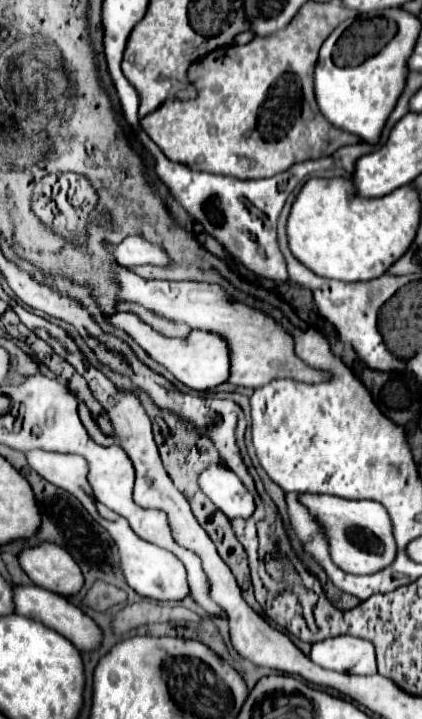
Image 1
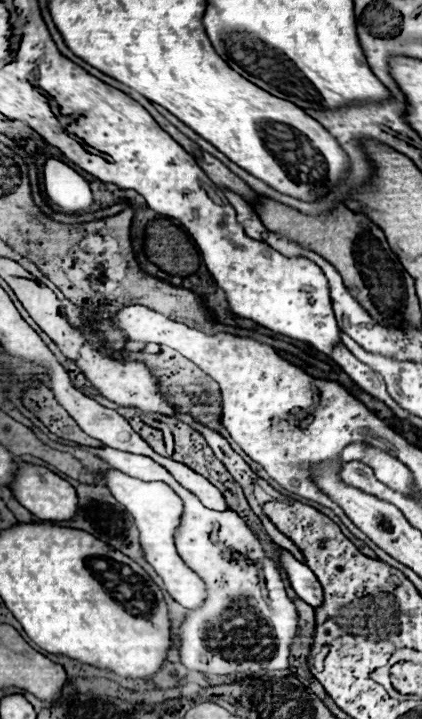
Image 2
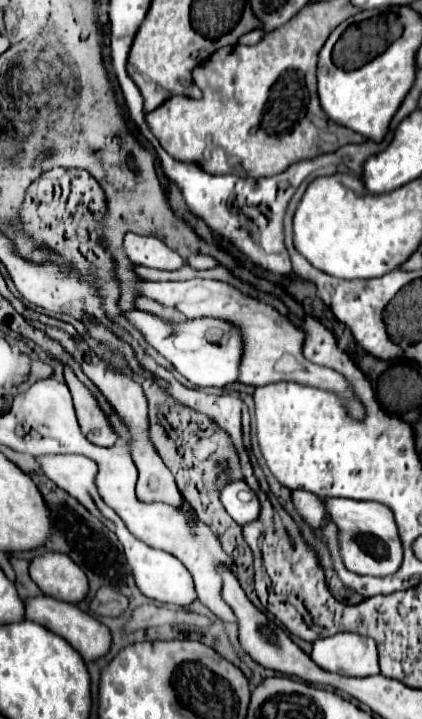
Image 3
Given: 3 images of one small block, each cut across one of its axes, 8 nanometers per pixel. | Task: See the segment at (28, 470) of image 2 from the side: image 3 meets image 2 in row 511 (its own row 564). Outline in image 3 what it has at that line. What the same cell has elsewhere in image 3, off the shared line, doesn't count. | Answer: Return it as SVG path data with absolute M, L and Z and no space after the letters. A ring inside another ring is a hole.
M46 550L30 560L28 572L38 588L52 598L74 604L88 592L88 578L66 554Z

